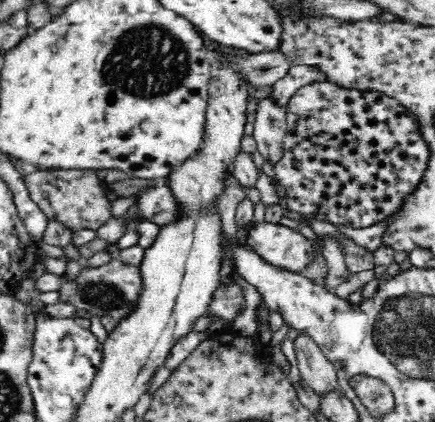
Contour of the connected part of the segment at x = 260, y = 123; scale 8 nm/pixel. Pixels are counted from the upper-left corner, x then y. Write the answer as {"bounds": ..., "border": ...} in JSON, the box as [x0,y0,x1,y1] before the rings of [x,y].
{"bounds":[253,99,287,168],"border":[[[264,99],[255,108],[256,122],[253,138],[257,151],[270,162],[273,168],[284,160],[284,138],[287,130],[286,111],[279,110],[272,102]]]}

